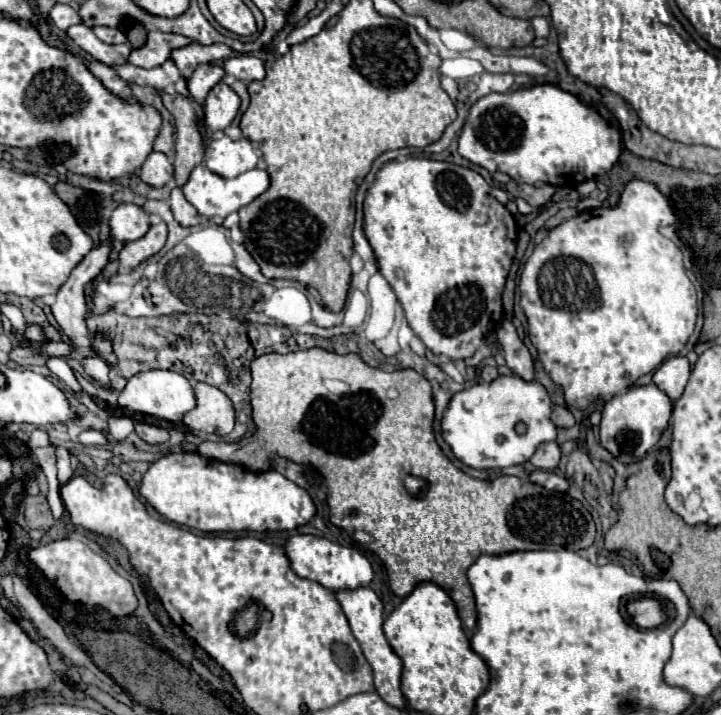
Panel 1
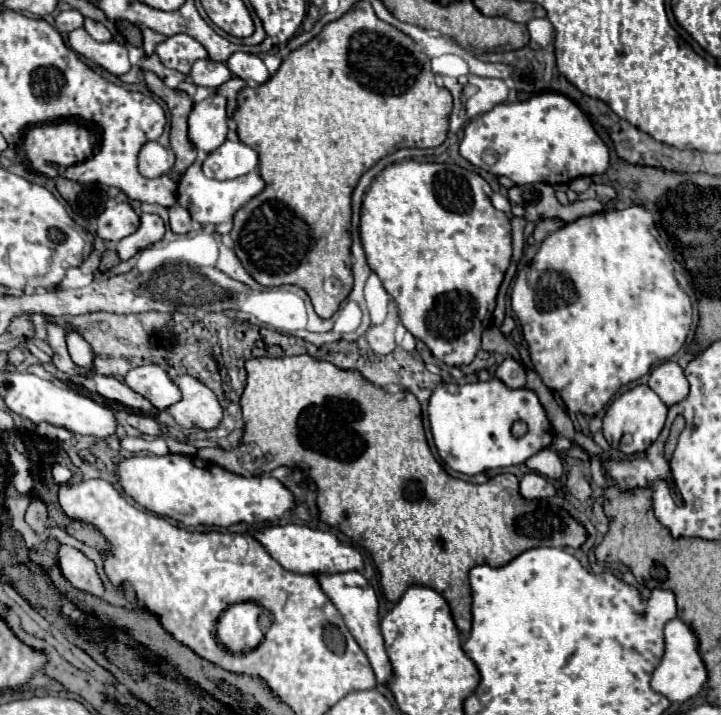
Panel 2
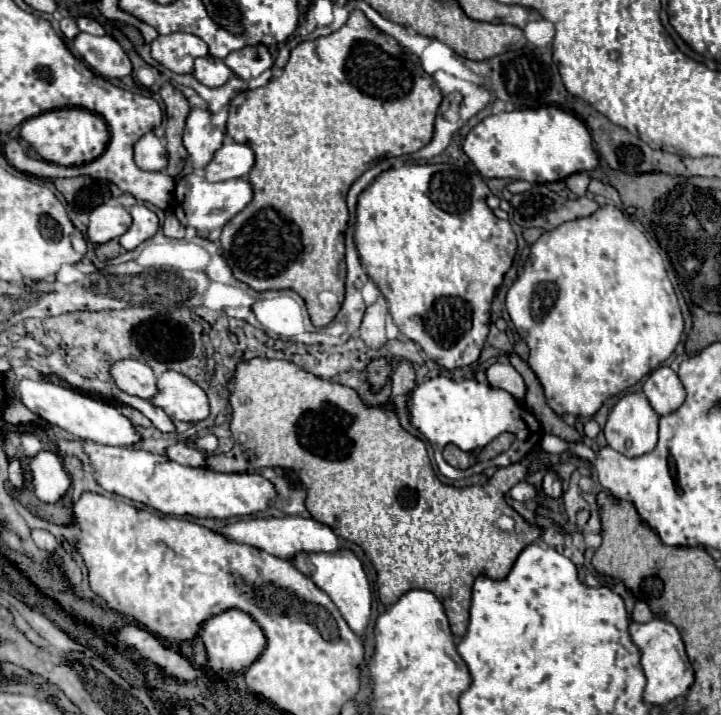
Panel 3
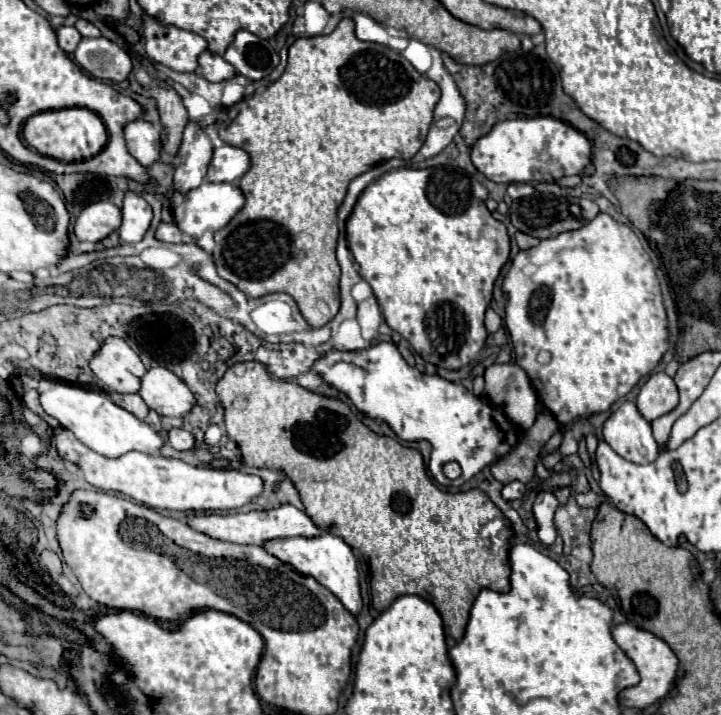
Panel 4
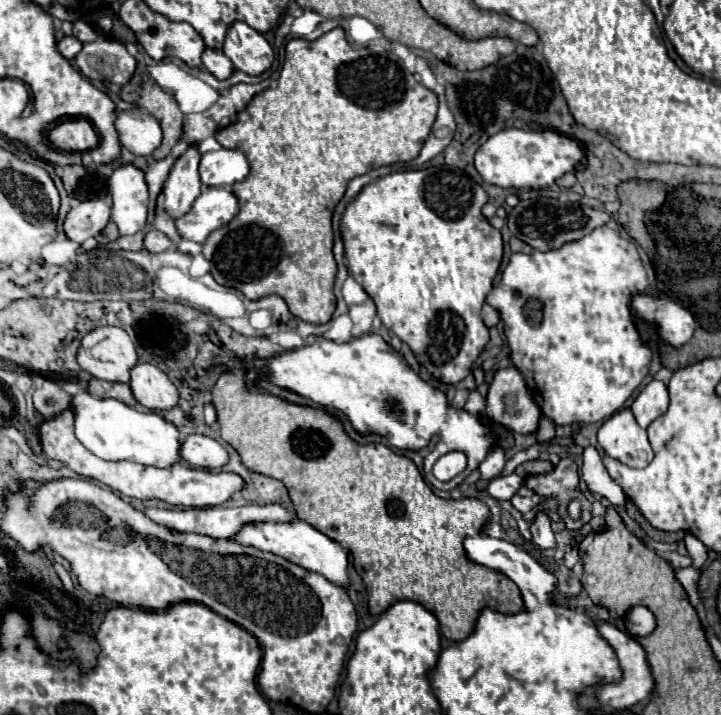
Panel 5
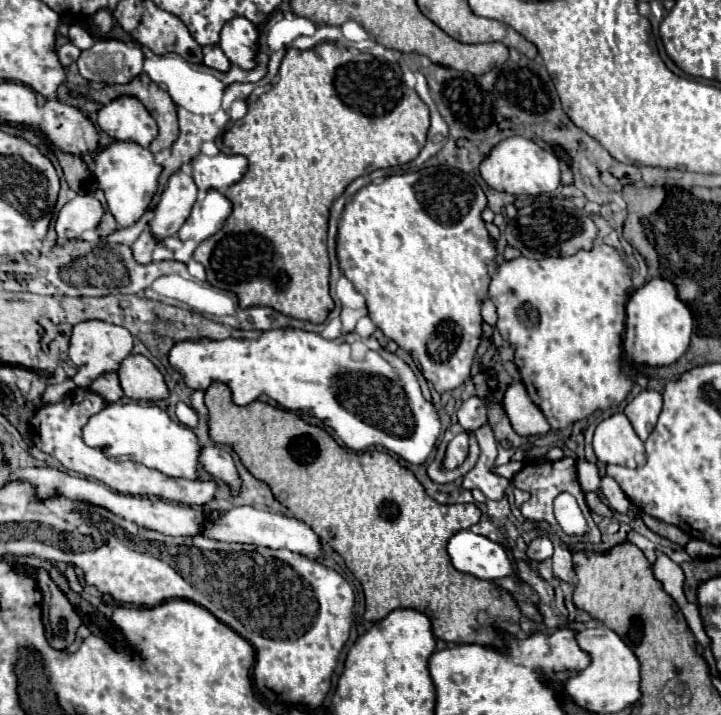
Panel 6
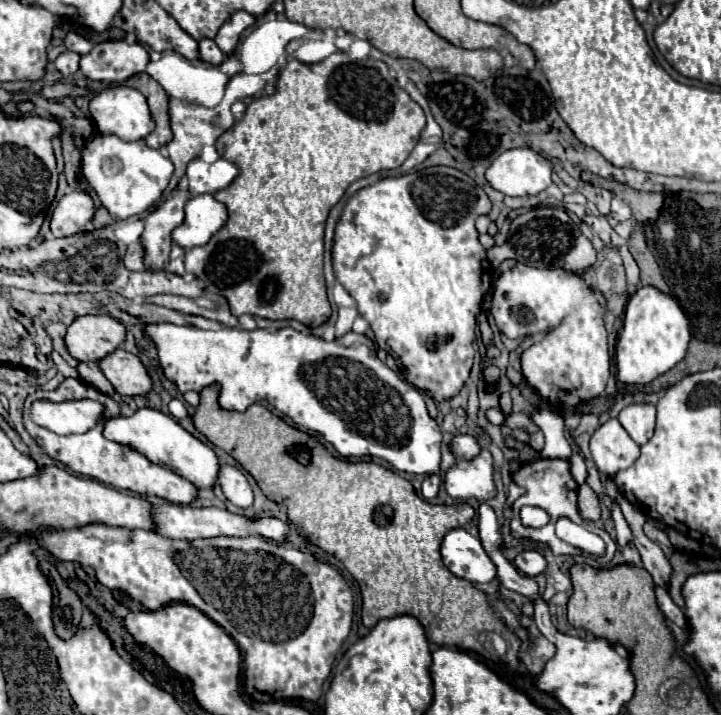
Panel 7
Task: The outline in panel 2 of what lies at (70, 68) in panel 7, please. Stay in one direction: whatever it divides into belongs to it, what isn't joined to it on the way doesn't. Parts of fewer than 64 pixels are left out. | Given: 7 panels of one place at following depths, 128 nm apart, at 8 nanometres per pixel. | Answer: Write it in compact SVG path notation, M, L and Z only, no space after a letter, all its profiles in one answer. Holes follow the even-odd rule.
M64 10L56 16L56 30L58 32L72 32L84 26L84 16L78 10Z

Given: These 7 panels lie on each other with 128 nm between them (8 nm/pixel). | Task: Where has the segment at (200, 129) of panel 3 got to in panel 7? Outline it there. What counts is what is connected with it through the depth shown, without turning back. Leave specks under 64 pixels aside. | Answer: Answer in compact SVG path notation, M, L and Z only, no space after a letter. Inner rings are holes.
M182 190L180 194L164 200L152 214L144 218L144 232L140 242L144 246L144 262L148 268L158 270L170 256L172 230L184 220L184 204L188 202L190 192Z

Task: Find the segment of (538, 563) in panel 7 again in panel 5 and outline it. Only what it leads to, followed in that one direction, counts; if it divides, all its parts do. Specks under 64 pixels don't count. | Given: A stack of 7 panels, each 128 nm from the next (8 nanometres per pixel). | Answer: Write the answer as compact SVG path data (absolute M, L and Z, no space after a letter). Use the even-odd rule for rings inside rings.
M538 512L532 526L530 526L530 532L532 532L532 542L540 548L554 548L556 546L556 540L554 540L554 532L550 528L550 518L546 512Z

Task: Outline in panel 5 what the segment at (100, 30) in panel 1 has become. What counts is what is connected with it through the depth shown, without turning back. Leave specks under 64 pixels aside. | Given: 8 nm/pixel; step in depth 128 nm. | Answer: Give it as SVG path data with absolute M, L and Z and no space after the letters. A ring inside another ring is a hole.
M76 20L74 22L74 36L80 40L80 42L94 42L100 34L84 20Z

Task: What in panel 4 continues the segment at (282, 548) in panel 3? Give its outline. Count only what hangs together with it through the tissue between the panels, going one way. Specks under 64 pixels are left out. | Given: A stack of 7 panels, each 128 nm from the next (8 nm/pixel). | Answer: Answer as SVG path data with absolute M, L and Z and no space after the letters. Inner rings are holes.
M290 504L280 506L276 510L264 510L264 512L236 512L236 514L206 514L206 516L194 516L188 518L188 526L194 530L200 530L208 534L210 538L218 538L222 542L234 542L234 544L256 544L264 546L268 540L284 540L284 536L320 536L320 528L310 520L310 516Z

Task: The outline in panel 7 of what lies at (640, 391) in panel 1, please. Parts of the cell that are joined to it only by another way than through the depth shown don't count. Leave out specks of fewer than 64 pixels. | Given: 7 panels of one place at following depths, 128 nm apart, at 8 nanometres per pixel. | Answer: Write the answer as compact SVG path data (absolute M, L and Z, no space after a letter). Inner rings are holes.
M610 418L592 434L590 452L596 468L606 476L614 476L638 460L640 446L628 436L618 418Z

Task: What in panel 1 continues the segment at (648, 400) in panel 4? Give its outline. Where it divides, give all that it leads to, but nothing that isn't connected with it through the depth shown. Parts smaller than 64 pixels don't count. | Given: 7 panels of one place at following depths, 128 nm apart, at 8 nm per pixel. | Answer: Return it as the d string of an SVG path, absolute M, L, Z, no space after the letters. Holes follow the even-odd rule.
M672 356L664 360L654 372L654 384L672 400L678 400L686 388L690 372L692 368L686 356Z

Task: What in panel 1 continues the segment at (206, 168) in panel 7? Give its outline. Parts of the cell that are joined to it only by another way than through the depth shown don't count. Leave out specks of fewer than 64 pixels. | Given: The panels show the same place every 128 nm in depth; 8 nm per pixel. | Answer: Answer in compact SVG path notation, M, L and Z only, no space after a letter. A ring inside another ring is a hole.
M222 136L208 144L204 160L208 170L212 170L214 174L224 178L236 178L256 168L258 148L248 138L232 140L230 136Z

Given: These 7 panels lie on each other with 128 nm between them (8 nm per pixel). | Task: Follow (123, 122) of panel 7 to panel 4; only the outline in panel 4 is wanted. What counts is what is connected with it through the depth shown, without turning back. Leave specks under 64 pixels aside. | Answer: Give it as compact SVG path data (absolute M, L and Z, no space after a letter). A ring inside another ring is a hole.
M136 120L130 122L124 128L126 134L126 144L130 154L142 164L142 166L152 166L154 162L160 160L160 132L146 120Z

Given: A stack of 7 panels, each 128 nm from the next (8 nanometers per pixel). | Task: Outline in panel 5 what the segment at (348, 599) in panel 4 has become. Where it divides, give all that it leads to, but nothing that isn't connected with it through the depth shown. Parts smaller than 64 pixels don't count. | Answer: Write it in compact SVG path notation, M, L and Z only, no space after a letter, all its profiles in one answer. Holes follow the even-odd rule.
M264 522L264 524L248 524L244 526L236 540L244 546L254 546L262 552L272 552L276 556L286 558L292 564L298 564L310 572L322 574L326 580L330 580L336 586L348 588L350 586L350 576L348 576L348 554L346 550L332 538L324 536L316 528L312 528L306 522L296 522L296 524L274 524L274 522Z

